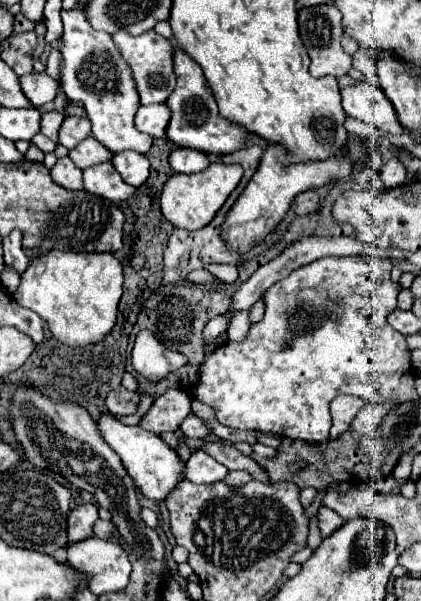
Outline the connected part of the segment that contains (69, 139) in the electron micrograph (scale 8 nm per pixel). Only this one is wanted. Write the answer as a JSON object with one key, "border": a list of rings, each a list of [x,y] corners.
{"border":[[[65,117],[59,129],[59,143],[69,151],[75,149],[83,139],[91,135],[91,123],[83,117]]]}

